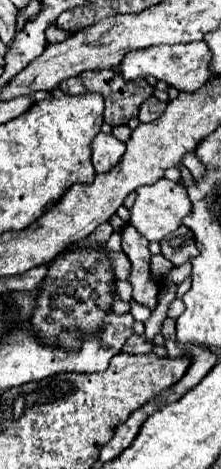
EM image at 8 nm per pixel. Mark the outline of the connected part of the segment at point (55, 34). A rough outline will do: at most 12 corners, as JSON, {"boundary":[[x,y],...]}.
{"boundary":[[55,22],[45,32],[49,44],[63,42],[71,36],[69,30],[59,28]]}

